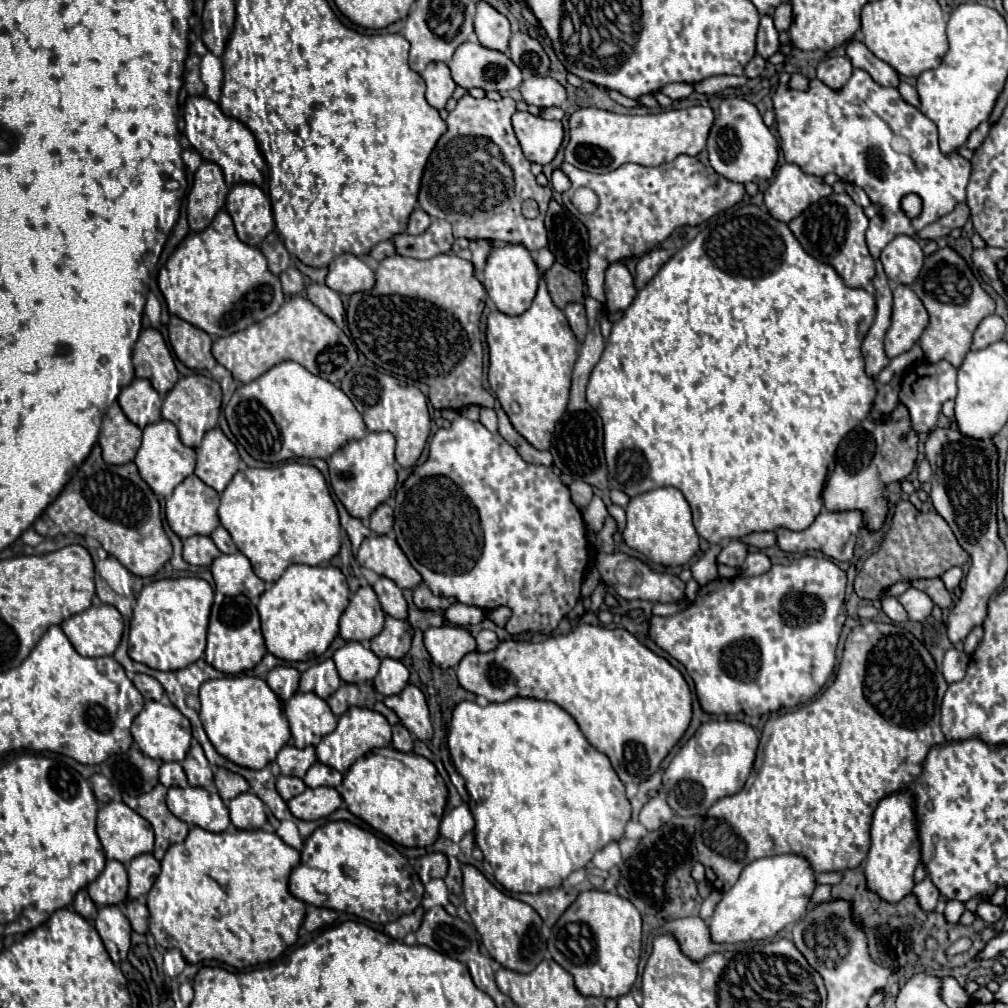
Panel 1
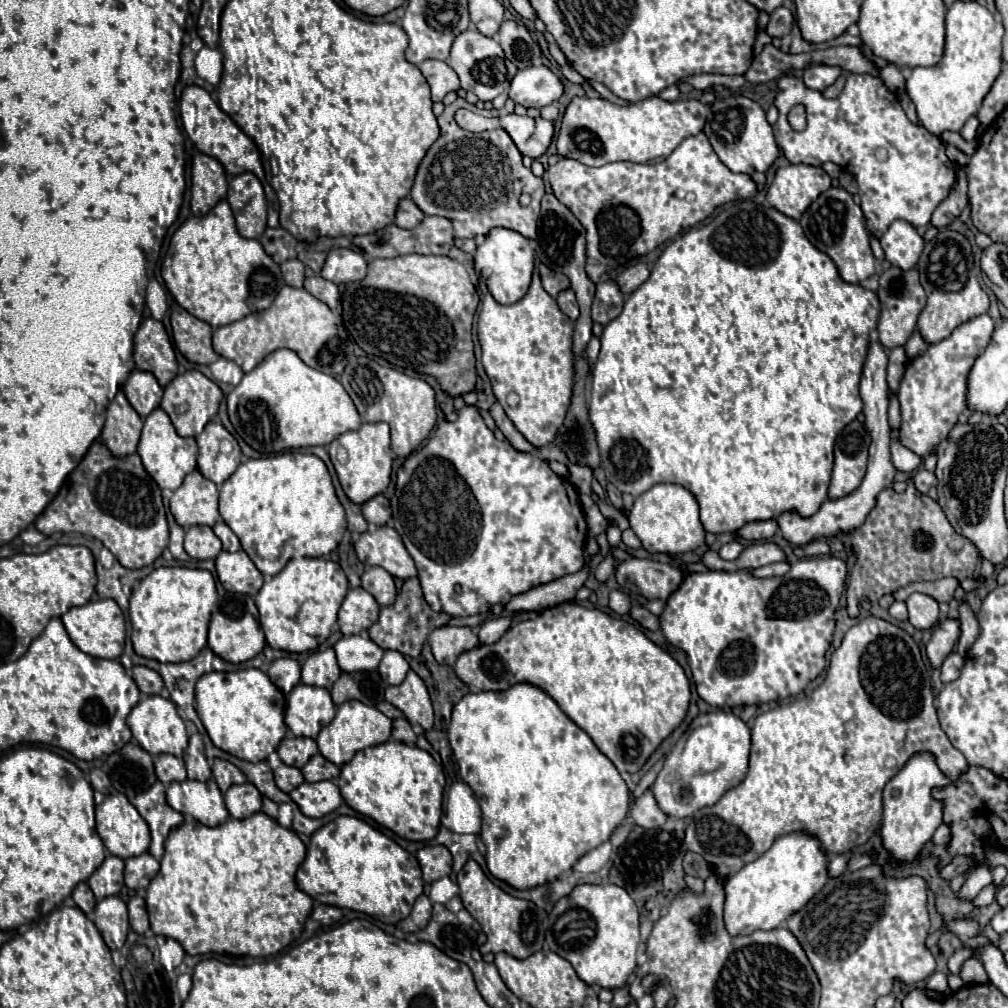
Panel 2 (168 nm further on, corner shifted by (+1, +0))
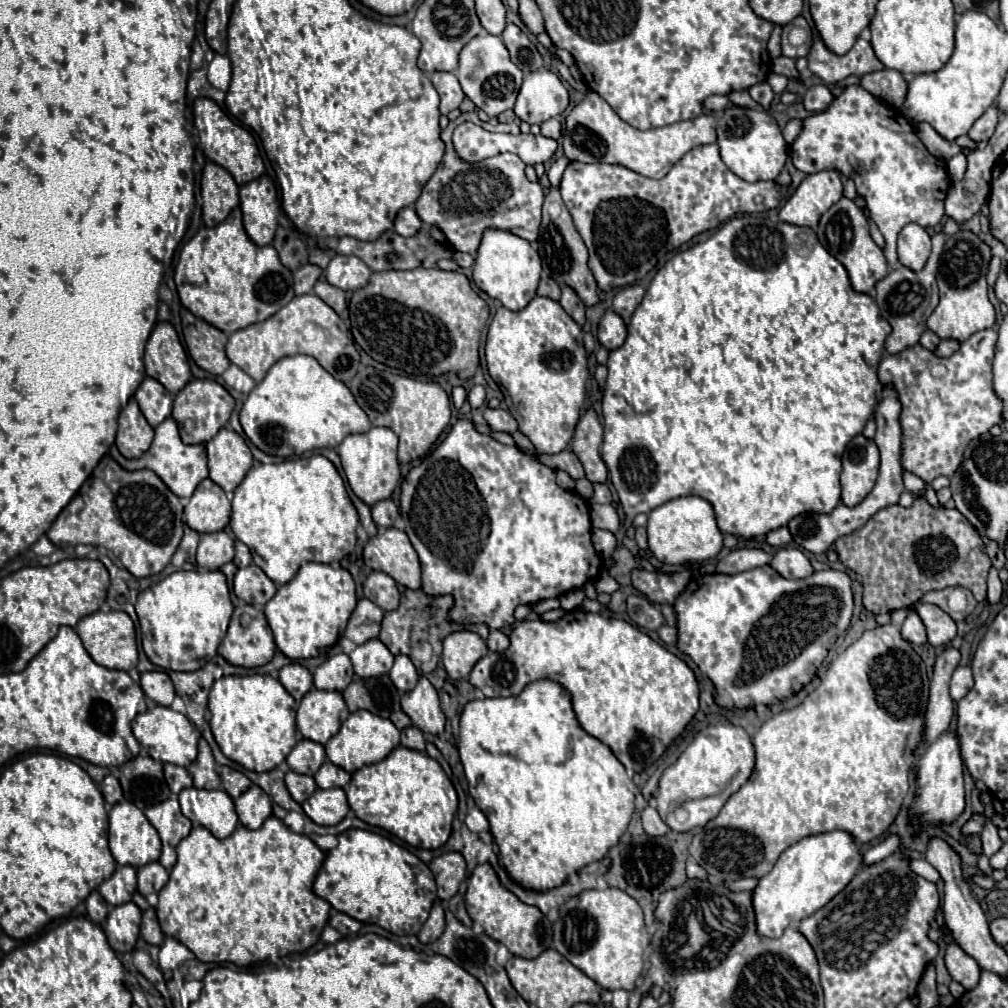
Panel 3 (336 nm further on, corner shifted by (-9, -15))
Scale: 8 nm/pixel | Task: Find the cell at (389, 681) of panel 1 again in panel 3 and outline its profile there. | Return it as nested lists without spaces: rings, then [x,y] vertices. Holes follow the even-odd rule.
[[[398,655],[394,659],[394,667],[390,669],[390,679],[398,687],[398,691],[406,693],[414,689],[414,683],[418,683],[418,671],[406,655]]]

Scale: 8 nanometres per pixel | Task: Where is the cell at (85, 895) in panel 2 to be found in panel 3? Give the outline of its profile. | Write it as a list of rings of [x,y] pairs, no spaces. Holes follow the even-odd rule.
[[[92,891],[86,899],[86,911],[88,911],[88,917],[90,921],[94,923],[104,923],[106,921],[106,915],[108,915],[108,903],[100,897],[98,891]]]

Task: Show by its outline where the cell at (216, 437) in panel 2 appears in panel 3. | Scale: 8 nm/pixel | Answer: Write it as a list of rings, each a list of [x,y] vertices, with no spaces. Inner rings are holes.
[[[224,427],[214,439],[206,443],[206,451],[210,479],[218,483],[228,495],[232,495],[254,463],[246,441],[230,427]]]

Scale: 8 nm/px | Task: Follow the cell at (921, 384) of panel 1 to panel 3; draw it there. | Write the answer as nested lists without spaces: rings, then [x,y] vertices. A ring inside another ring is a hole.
[[[996,331],[974,333],[960,349],[946,359],[932,355],[922,345],[886,357],[878,367],[882,383],[892,383],[902,403],[902,467],[924,481],[940,475],[952,477],[962,463],[966,445],[992,425],[1002,423],[1002,401],[992,389],[992,359]]]

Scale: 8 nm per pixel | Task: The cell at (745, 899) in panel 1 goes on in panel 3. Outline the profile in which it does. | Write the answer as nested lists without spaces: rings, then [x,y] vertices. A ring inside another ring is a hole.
[[[830,831],[800,839],[778,857],[774,871],[764,875],[752,893],[756,933],[762,937],[780,937],[794,921],[814,915],[814,911],[822,909],[850,883],[860,865],[860,849],[846,831]]]

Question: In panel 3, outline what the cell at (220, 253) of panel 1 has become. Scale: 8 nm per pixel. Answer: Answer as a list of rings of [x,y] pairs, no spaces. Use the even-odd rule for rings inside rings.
[[[236,207],[228,219],[216,227],[204,227],[200,229],[180,251],[178,265],[174,269],[174,281],[176,289],[180,295],[182,305],[198,319],[204,319],[212,327],[218,327],[226,335],[244,329],[248,325],[260,323],[262,319],[268,319],[270,315],[278,313],[290,299],[294,299],[294,289],[292,289],[292,271],[286,269],[278,253],[272,245],[258,247],[250,241],[242,227],[242,213]]]

